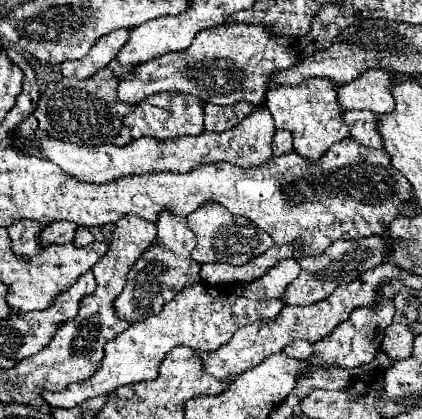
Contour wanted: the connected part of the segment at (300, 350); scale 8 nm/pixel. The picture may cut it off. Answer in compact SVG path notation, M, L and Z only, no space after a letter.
M296 342L296 344L288 344L288 348L284 348L284 352L286 352L288 356L292 356L292 358L304 360L304 358L308 358L308 356L314 354L314 348L312 348L312 344L308 344L308 342Z

